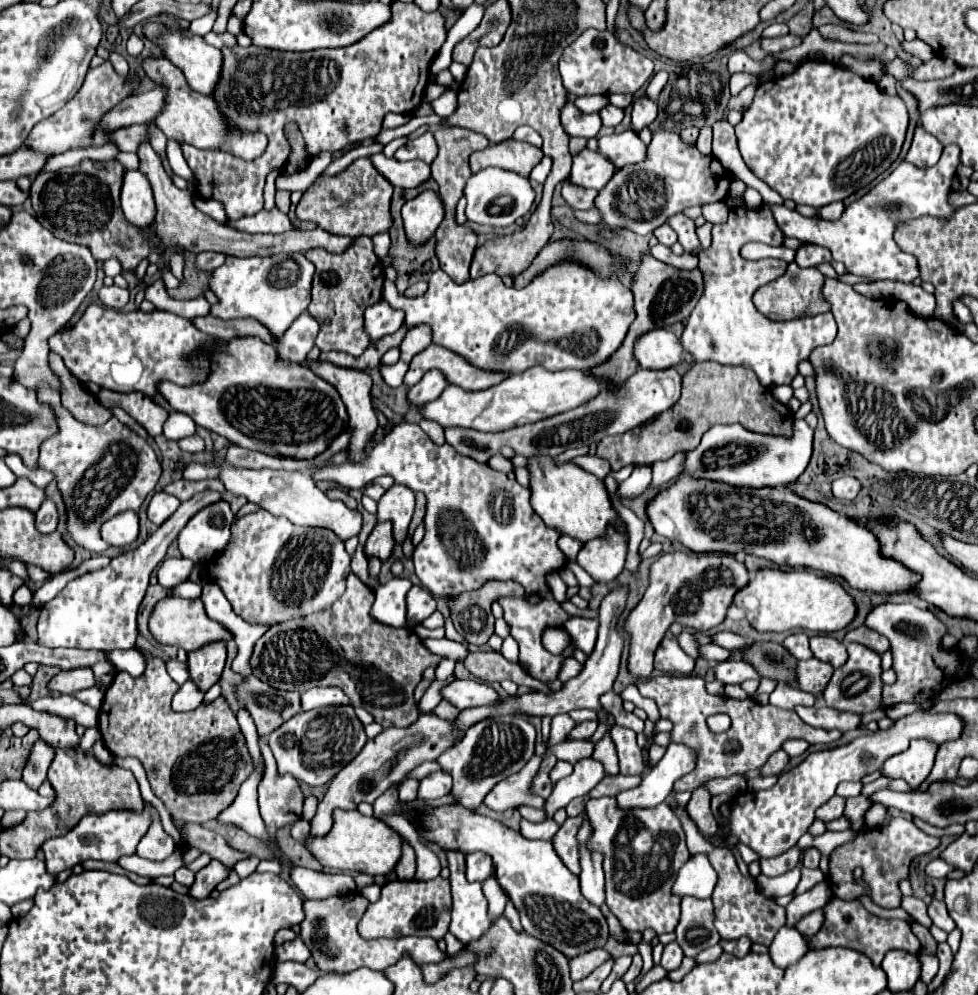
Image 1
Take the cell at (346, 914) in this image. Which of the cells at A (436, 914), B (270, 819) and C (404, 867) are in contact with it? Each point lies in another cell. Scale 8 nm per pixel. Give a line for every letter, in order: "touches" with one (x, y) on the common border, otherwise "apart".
A: touches (387, 938)
B: apart
C: apart

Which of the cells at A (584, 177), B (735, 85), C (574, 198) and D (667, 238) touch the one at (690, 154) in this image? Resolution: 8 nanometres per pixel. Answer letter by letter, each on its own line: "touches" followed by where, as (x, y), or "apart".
A: touches (609, 181)
B: apart
C: touches (596, 198)
D: touches (658, 227)

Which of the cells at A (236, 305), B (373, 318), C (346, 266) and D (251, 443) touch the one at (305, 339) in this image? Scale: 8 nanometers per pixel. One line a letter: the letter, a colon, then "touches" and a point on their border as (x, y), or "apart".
A: touches (290, 325)
B: apart
C: touches (317, 324)
D: touches (284, 360)

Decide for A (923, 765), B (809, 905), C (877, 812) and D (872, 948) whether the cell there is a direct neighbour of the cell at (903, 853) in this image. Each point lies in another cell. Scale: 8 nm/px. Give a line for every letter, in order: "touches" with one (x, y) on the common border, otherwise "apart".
A: apart
B: touches (828, 886)
C: touches (879, 825)
D: touches (843, 900)

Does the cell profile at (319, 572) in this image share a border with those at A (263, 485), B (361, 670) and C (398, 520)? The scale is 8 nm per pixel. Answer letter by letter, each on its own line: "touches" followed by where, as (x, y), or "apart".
A: touches (301, 525)
B: touches (316, 611)
C: apart

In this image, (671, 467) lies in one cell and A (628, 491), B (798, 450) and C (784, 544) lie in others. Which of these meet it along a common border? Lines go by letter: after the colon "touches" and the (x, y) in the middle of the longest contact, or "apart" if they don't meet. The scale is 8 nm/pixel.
A: touches (651, 474)
B: touches (684, 462)
C: touches (670, 482)

